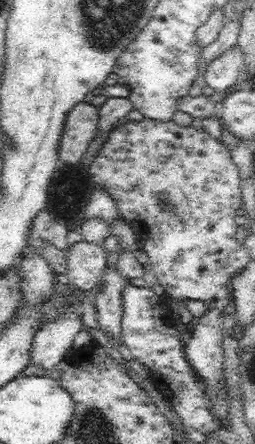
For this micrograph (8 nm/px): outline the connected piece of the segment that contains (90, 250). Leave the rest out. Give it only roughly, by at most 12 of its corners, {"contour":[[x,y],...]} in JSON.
{"contour":[[83,240],[68,247],[68,284],[97,288],[105,246]]}

